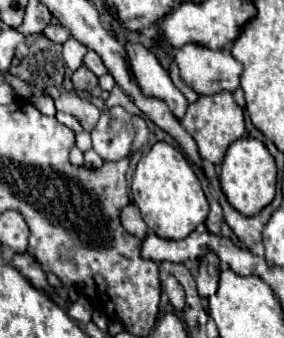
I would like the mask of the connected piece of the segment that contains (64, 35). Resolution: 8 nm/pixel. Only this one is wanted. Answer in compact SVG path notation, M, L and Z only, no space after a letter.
M52 23L44 29L44 35L46 35L48 39L52 39L54 43L64 43L64 41L70 37L70 33L68 33L66 27L62 27L62 25L52 25Z

